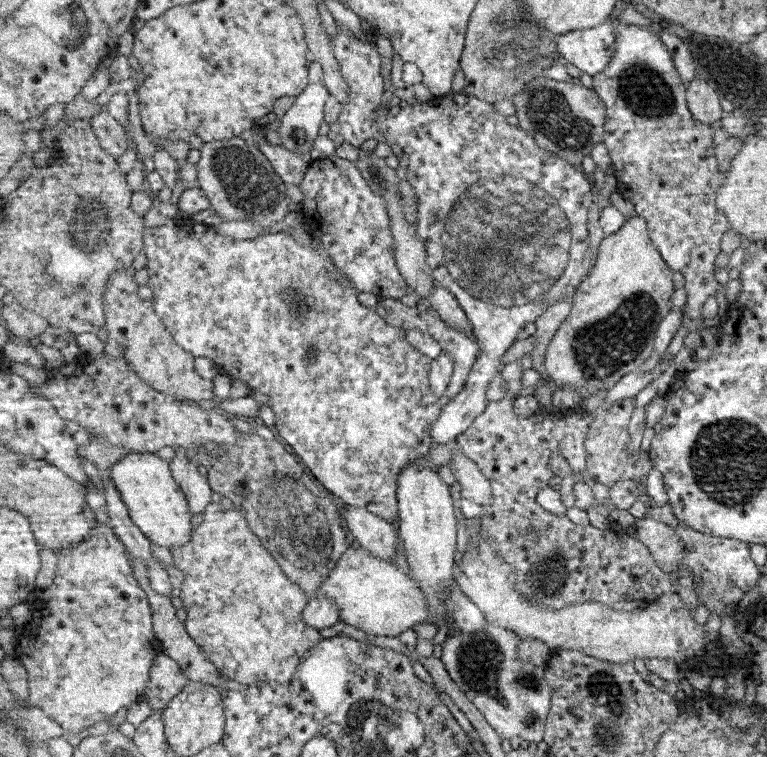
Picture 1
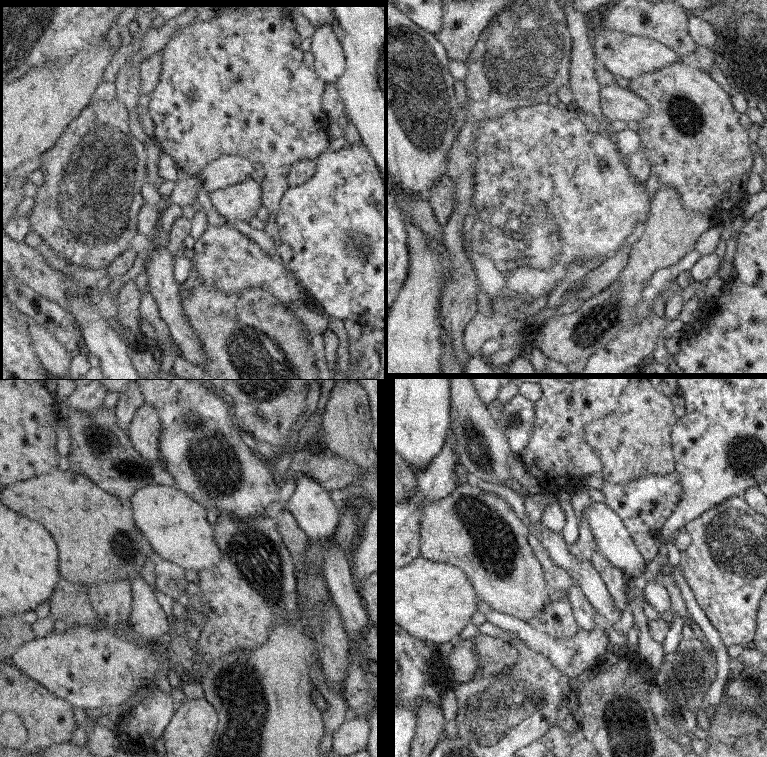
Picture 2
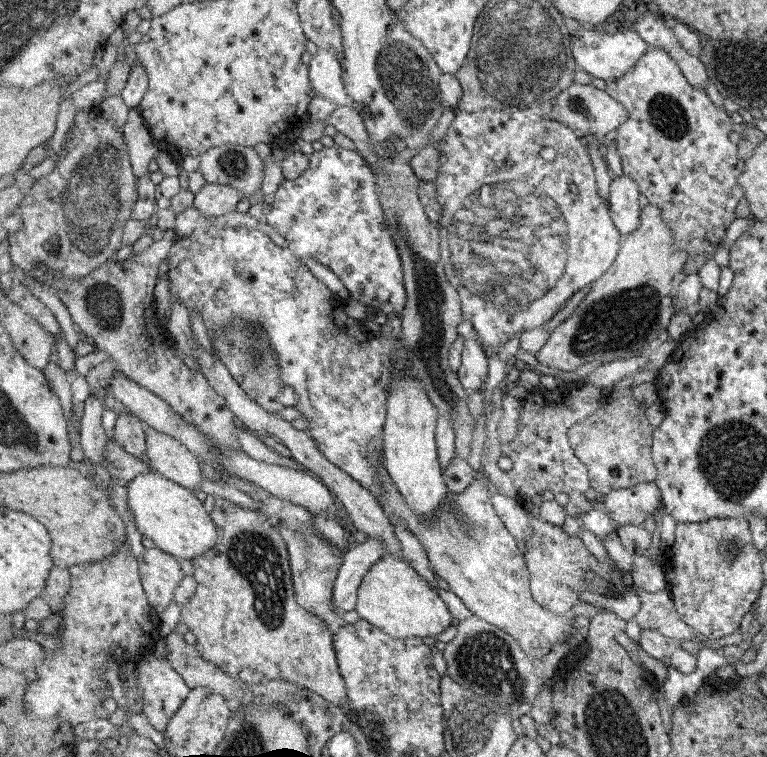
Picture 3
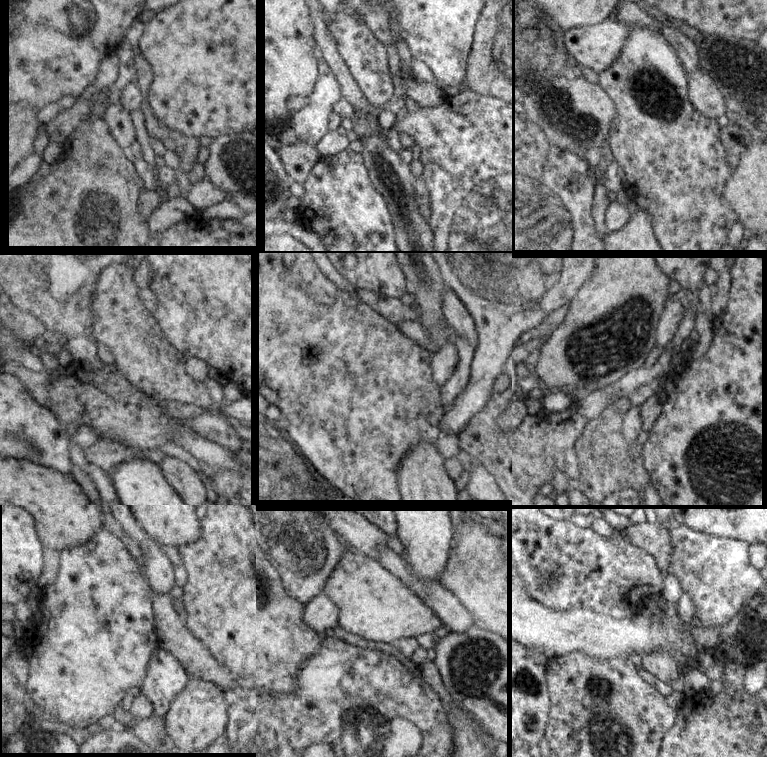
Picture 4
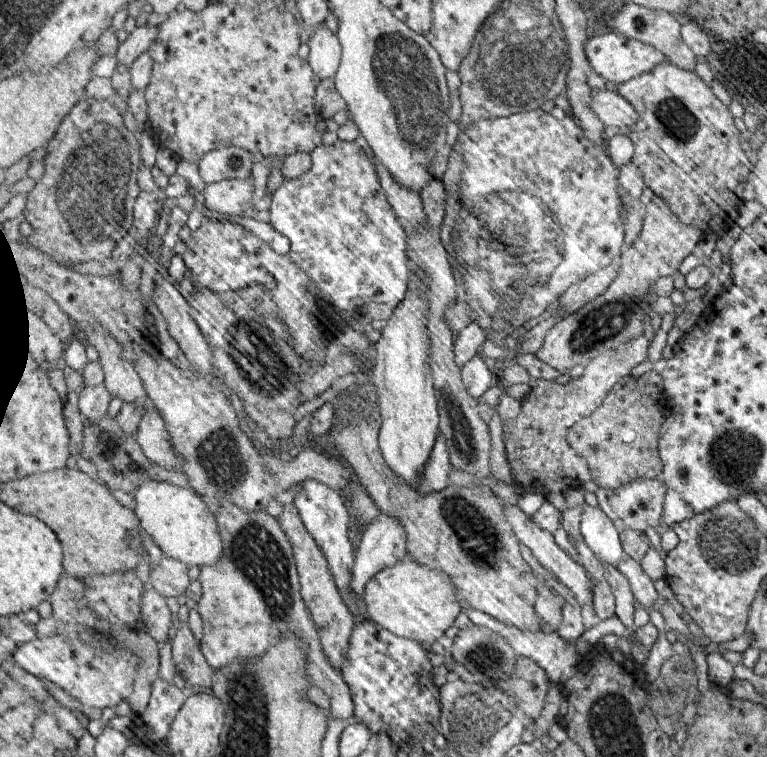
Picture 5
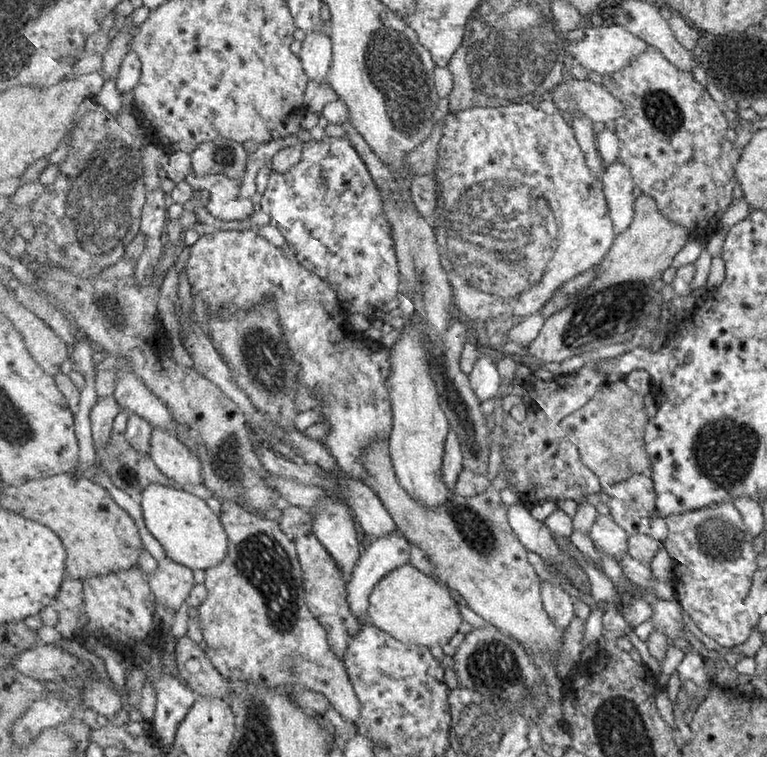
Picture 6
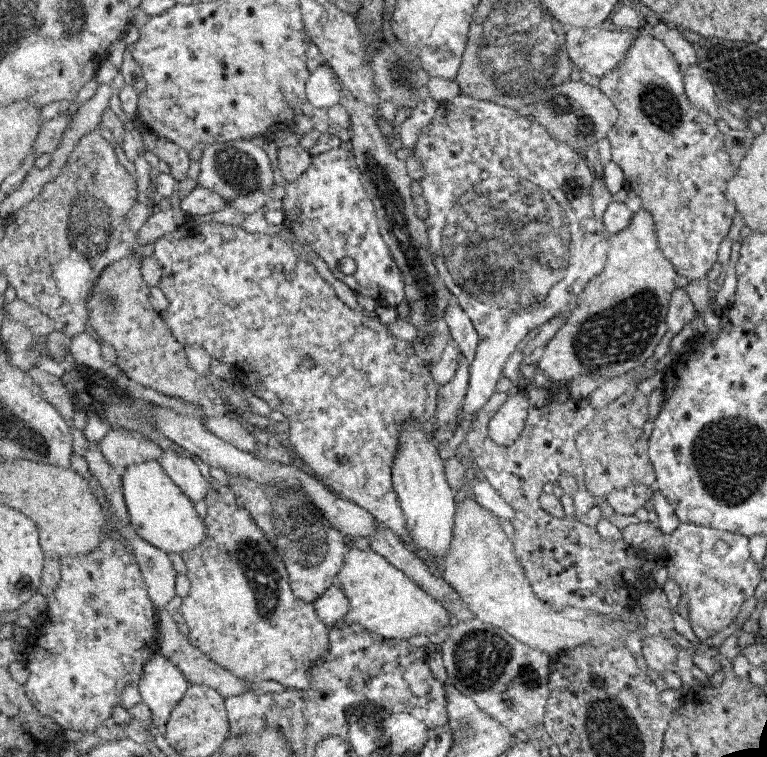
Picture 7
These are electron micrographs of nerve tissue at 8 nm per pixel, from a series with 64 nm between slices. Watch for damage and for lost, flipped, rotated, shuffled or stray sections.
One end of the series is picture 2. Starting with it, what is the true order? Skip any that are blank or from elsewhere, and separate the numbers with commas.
2, 5, 6, 3, 7, 4, 1

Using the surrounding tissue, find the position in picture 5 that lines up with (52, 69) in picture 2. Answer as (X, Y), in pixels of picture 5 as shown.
(49, 62)

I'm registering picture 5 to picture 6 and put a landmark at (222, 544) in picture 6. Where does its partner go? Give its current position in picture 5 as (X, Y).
(213, 537)

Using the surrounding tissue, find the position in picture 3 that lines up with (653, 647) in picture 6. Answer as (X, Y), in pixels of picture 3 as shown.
(644, 640)

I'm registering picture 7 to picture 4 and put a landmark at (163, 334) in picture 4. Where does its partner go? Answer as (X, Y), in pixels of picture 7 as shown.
(168, 332)

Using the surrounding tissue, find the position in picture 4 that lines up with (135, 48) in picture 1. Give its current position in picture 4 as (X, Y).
(143, 41)

